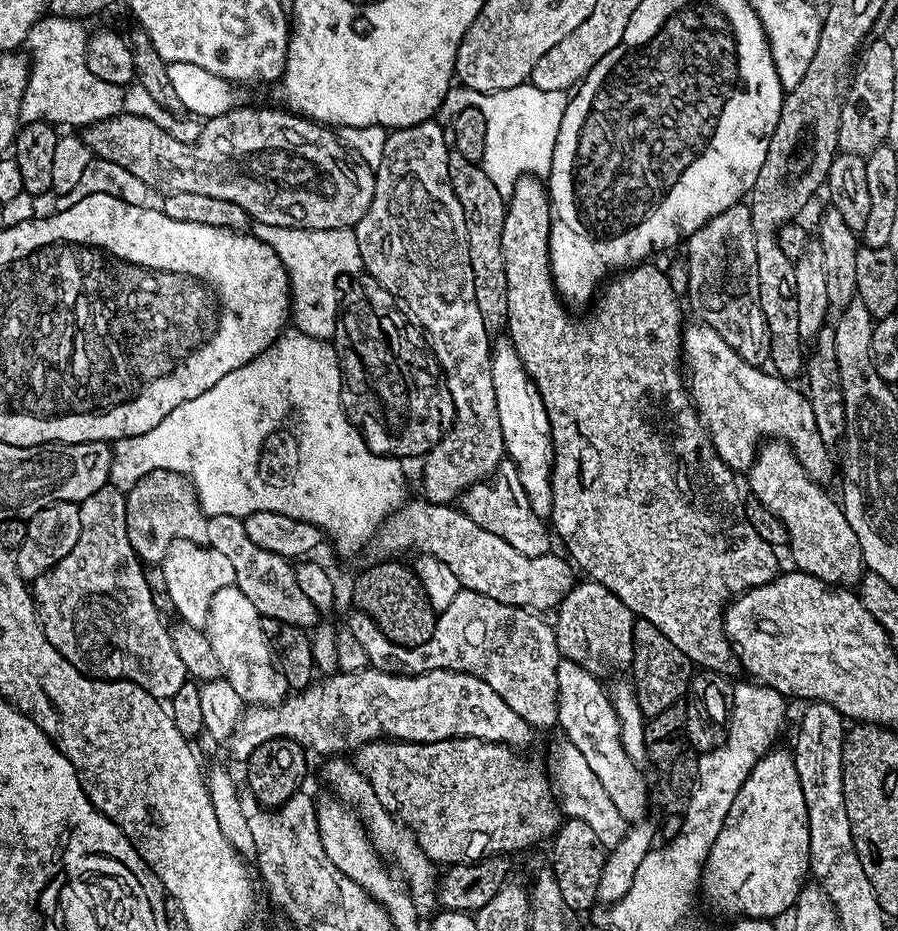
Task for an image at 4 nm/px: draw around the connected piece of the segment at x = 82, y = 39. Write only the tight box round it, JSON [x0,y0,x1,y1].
[20,14,124,126]

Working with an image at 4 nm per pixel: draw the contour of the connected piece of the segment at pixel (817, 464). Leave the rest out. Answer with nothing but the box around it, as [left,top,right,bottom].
[681,320,833,482]

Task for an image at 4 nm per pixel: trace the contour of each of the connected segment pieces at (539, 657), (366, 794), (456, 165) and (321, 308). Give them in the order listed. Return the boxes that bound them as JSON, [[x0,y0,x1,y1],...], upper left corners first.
[[346,588,562,729],[324,758,438,910],[448,151,508,330],[250,223,364,341]]

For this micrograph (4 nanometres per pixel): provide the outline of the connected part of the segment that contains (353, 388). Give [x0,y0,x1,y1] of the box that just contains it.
[340,332,456,457]

